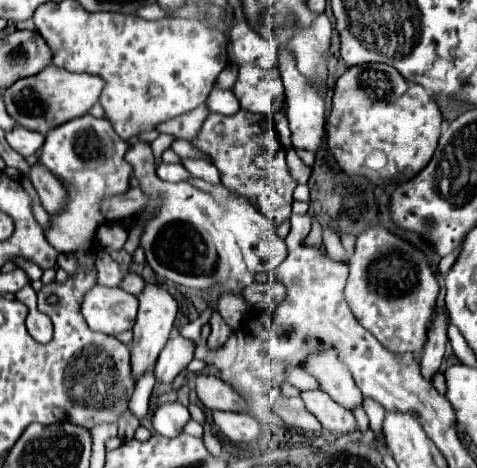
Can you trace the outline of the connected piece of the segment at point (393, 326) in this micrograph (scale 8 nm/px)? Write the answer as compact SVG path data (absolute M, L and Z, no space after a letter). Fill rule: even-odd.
M372 225L358 235L356 251L348 265L350 275L344 287L344 299L358 323L394 355L420 353L426 345L426 333L440 295L440 283L428 257L382 225Z

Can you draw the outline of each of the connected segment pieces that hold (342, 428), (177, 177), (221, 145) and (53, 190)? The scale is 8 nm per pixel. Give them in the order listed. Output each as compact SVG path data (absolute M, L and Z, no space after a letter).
M302 391L300 397L308 411L322 423L326 431L342 435L356 431L354 415L344 407L338 407L338 403L334 403L334 399L330 399L330 395L326 395L324 391Z
M162 163L158 167L158 177L162 181L184 181L190 177L190 173L182 167L182 165L174 165L174 163Z
M240 109L236 115L218 115L210 113L200 129L200 133L192 139L200 151L212 157L212 163L220 171L222 185L230 191L242 193L254 207L258 207L272 223L282 223L290 217L292 211L292 191L298 185L286 165L286 151L280 147L266 145L268 131L260 123L260 115L248 113Z
M36 161L30 167L30 181L32 181L34 189L38 191L40 201L48 213L56 213L64 207L64 203L66 203L64 185L40 161Z

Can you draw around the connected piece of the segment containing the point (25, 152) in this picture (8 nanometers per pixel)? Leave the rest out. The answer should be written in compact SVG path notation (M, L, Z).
M14 127L14 131L6 133L6 141L16 153L28 157L34 155L44 145L44 135L36 131L28 131L26 127Z

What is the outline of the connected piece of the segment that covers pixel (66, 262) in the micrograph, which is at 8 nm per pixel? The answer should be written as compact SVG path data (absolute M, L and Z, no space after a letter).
M68 253L68 255L60 255L60 257L58 257L58 267L66 269L66 271L72 275L74 271L78 271L78 257L76 257L74 253Z

